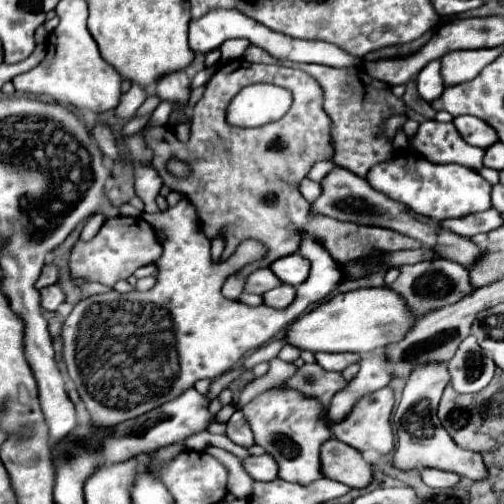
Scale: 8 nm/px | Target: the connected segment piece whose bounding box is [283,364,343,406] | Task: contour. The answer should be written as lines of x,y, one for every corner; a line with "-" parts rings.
305,364
283,386
301,390
307,396
315,396
323,406
327,406
333,394
343,388
343,378
339,372
323,370
319,364

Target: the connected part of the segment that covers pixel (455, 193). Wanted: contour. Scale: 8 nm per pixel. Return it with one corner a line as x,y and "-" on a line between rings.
409,150
401,152
399,156
395,154
393,160
371,168
367,182
389,198
403,202
417,214
425,214
439,222
491,208
491,184
481,178
479,172
459,164
431,164

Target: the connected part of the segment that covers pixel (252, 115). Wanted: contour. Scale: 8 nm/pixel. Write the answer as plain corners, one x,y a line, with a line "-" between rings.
275,84
245,86
229,104
227,122
233,126
263,126
279,120
291,108
293,94

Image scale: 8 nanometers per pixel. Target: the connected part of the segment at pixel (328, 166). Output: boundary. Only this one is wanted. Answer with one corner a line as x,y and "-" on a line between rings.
319,162
319,164
315,164
313,168
311,168
311,172
309,172
309,178
311,180
315,180
315,182
319,182
325,177
325,174
329,172
329,170
333,170
335,166
333,166
333,162

